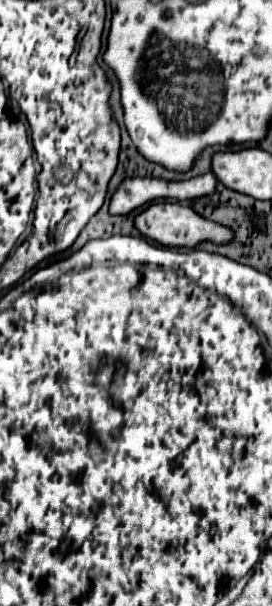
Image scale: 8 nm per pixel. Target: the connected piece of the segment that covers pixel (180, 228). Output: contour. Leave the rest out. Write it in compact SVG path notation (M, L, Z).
M155 203L141 211L135 219L135 227L145 235L151 237L153 241L165 245L165 247L197 247L203 241L215 243L215 245L229 245L235 239L235 233L231 227L219 225L211 219L205 219L191 207L179 205L179 203Z

